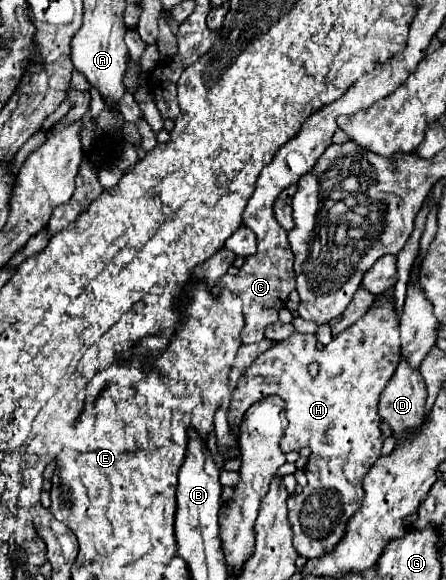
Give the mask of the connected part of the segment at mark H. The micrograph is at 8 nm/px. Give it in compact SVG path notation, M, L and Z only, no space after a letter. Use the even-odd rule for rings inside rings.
M382 301L380 307L370 307L360 321L322 349L316 349L314 335L302 333L274 343L246 369L232 393L228 419L236 431L252 403L268 395L278 395L286 401L288 417L288 429L280 441L282 452L287 454L300 447L310 447L312 451L304 469L308 485L302 493L288 497L294 549L306 559L322 557L334 549L344 537L346 523L362 507L362 477L380 457L384 441L380 433L378 399L382 387L386 387L396 373L400 359L400 331L394 303ZM312 361L320 365L316 377L308 375Z

